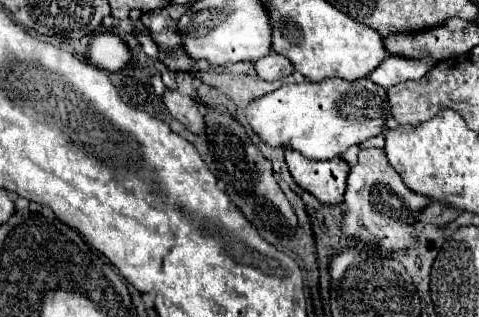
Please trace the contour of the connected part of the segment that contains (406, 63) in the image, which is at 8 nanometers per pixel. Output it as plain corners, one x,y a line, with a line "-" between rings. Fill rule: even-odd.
388,56
372,74
370,80
382,88
396,86
406,80
420,80
436,62
432,58
408,60
406,56

